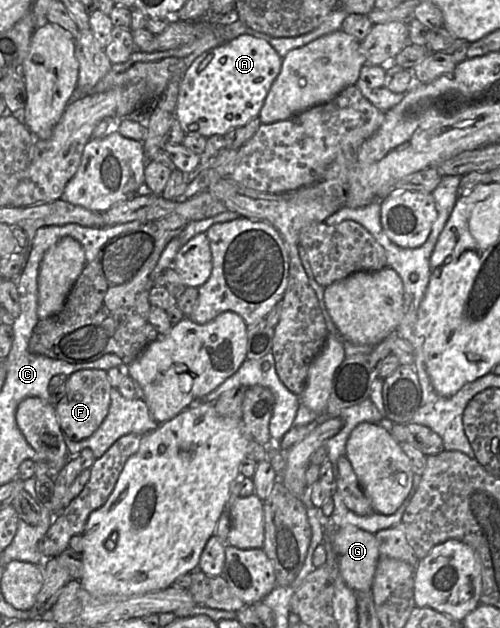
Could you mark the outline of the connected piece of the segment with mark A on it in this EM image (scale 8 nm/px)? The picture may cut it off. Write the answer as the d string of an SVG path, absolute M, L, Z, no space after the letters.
M243 34L206 51L184 72L175 117L188 135L226 135L258 117L283 58L262 38Z

